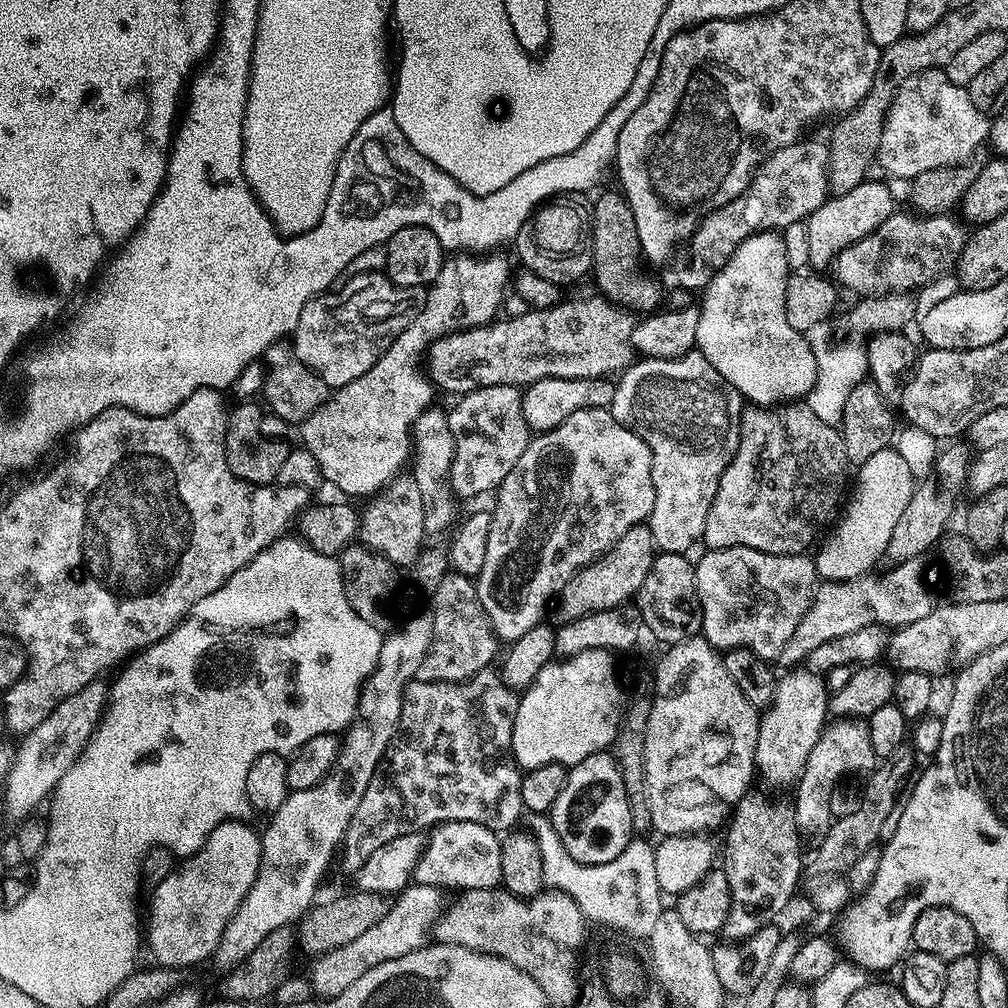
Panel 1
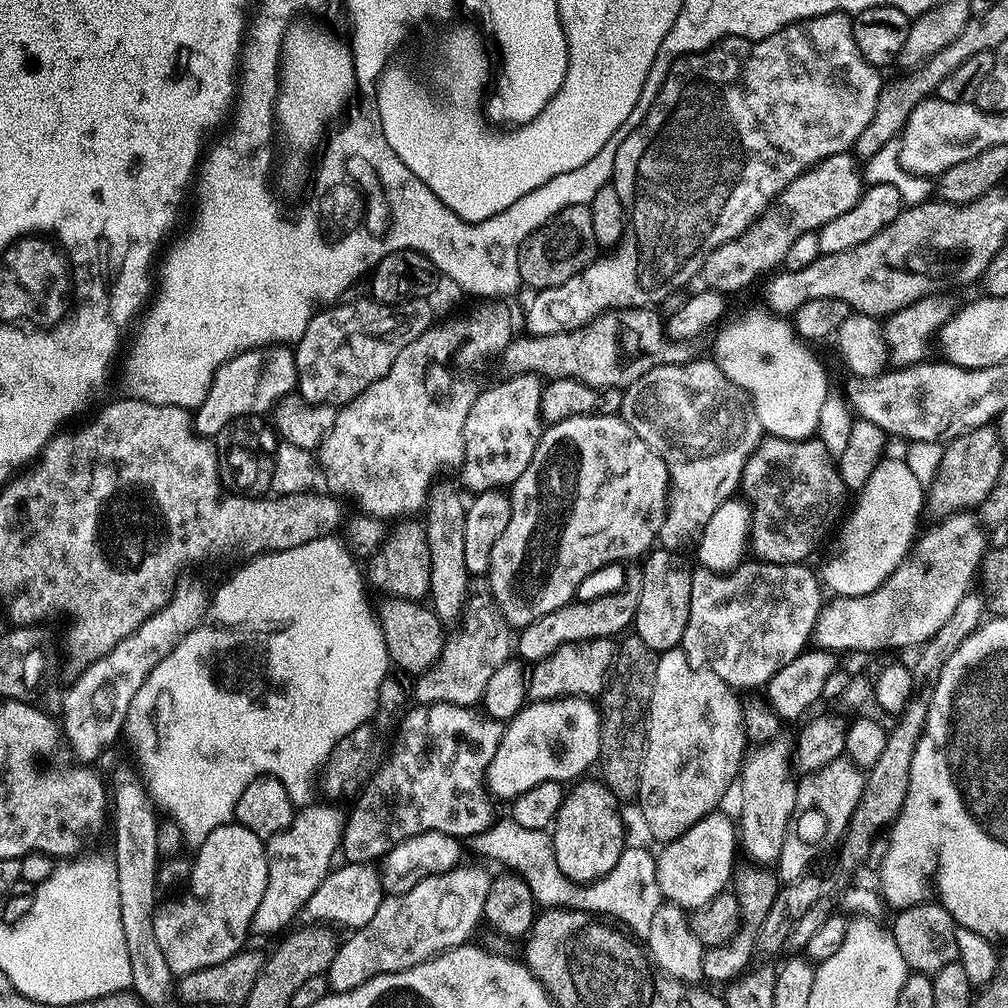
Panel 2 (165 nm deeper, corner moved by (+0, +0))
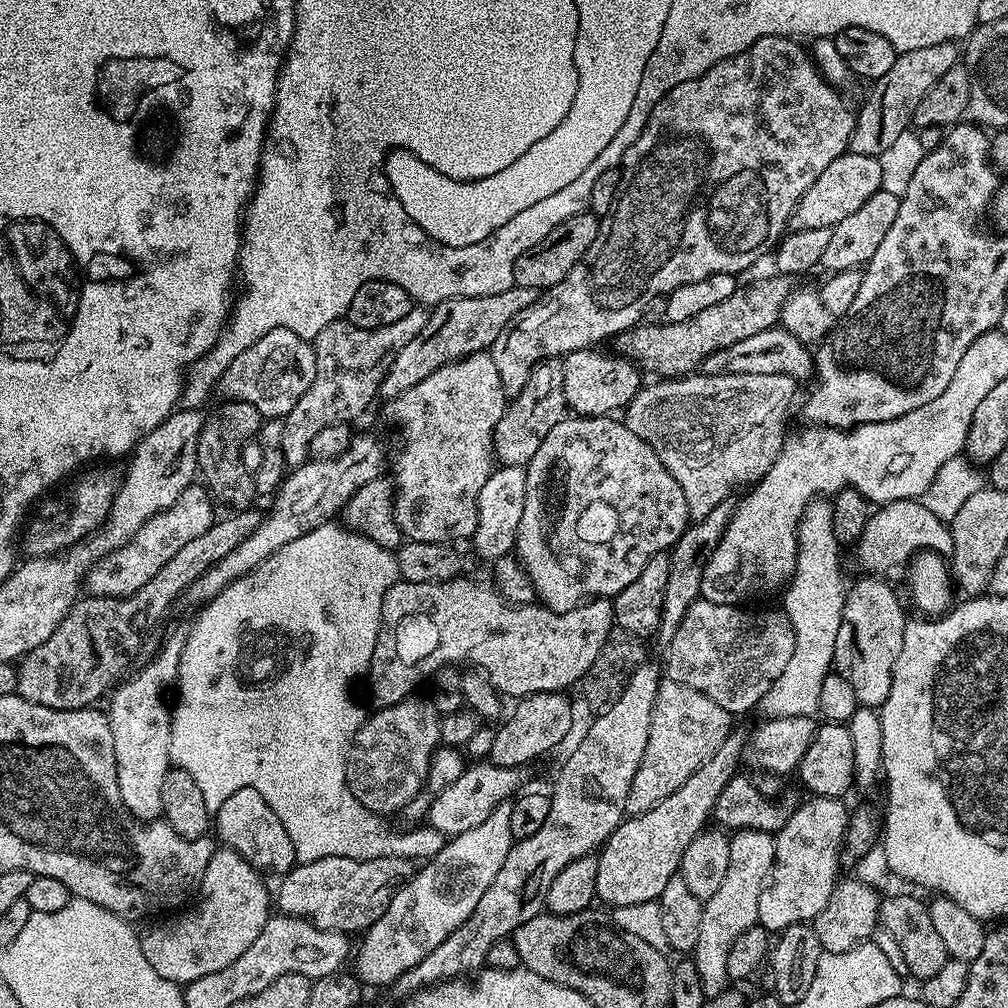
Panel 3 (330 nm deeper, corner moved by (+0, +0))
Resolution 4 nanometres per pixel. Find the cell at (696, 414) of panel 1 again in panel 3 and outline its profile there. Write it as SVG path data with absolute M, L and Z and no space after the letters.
M723 372L717 376L687 374L679 378L660 378L652 383L656 384L645 383L641 387L640 393L628 403L627 408L623 409L622 419L627 428L634 430L634 434L638 434L638 438L642 438L642 442L646 442L654 450L654 454L658 454L658 458L664 463L666 470L670 470L670 474L674 474L678 486L682 486L682 494L686 494L688 514L693 521L704 520L716 506L733 495L731 492L739 484L745 484L745 486L755 484L767 474L770 466L774 466L786 439L784 427L788 424L788 411L792 408L792 399L795 398L796 388L798 388L798 382L794 377L786 374L726 374Z

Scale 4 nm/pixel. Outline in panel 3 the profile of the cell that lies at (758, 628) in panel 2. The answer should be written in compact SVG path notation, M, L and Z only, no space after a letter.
M703 598L696 600L690 610L686 610L674 638L667 645L667 679L706 694L706 698L718 702L718 706L722 706L722 710L729 714L748 712L752 707L755 709L762 697L774 686L778 674L786 670L790 654L794 654L794 630L783 611L747 612L746 609L744 606L719 604Z

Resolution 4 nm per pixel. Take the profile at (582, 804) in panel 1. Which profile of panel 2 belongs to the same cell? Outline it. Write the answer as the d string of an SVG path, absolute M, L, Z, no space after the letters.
M598 780L586 781L577 783L577 788L567 793L550 832L558 870L567 880L581 885L591 884L614 870L614 862L618 862L626 847L618 797L607 784Z

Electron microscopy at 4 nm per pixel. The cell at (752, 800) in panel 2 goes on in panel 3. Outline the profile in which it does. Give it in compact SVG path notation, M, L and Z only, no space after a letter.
M760 829L735 831L730 838L730 866L726 866L726 878L710 899L703 901L702 926L698 926L698 942L694 949L696 969L700 975L700 987L705 997L717 996L729 987L726 954L730 946L746 930L757 927L758 898L762 898L772 874L776 857L776 837Z

